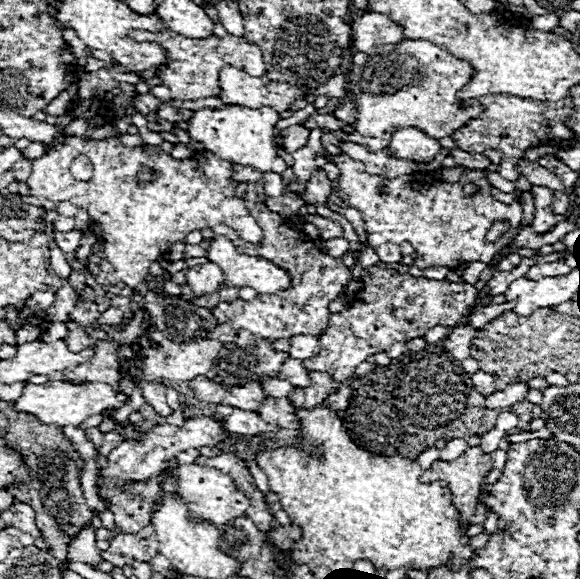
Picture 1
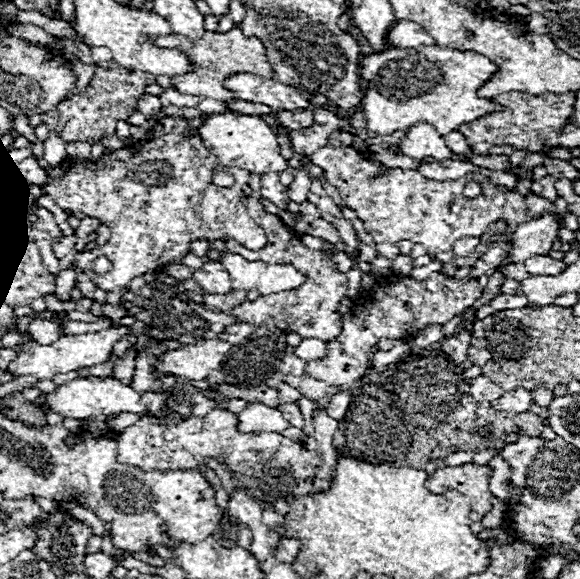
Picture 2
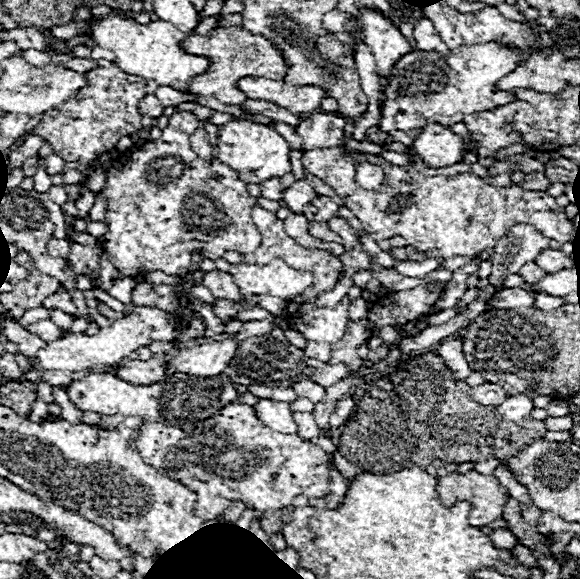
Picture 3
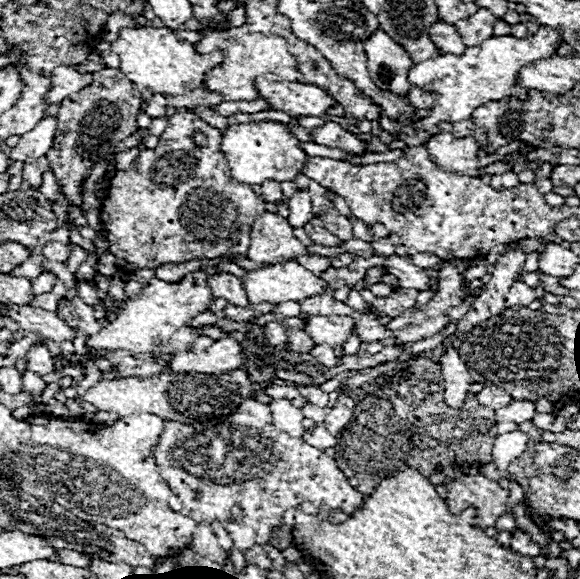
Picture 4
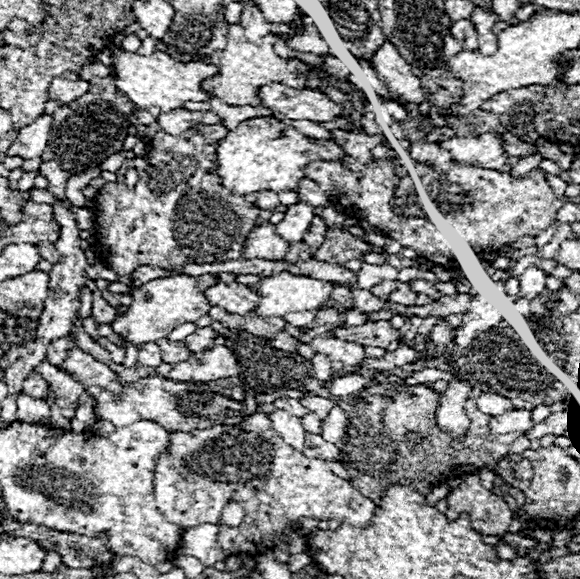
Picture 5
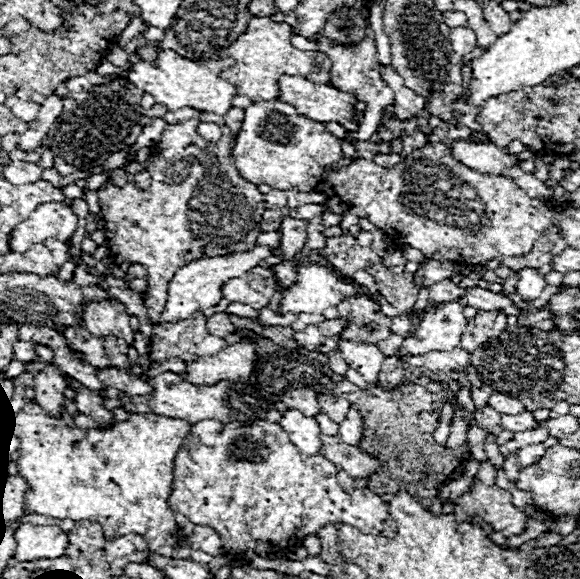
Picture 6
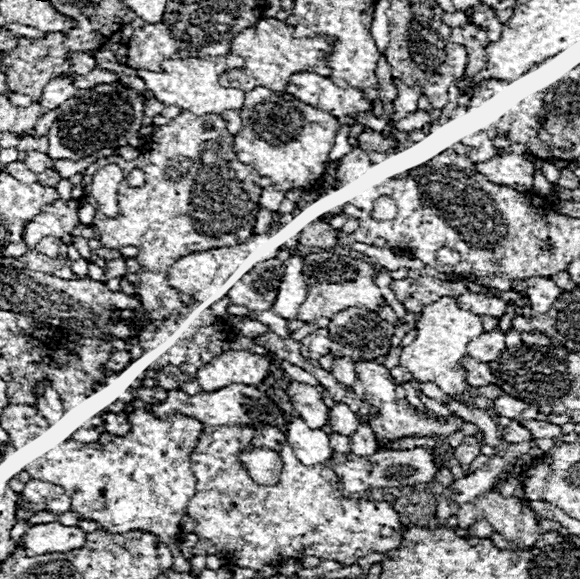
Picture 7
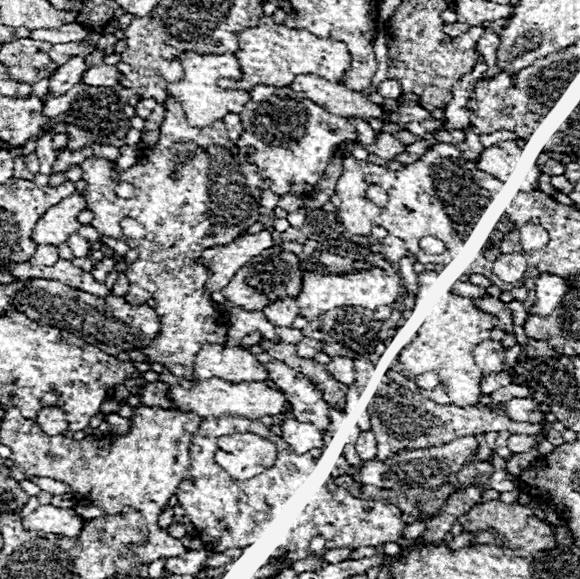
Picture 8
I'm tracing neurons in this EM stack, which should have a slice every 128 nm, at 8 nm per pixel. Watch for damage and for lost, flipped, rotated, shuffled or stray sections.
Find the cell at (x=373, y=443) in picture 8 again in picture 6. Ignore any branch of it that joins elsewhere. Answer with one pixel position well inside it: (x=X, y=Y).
(x=350, y=430)

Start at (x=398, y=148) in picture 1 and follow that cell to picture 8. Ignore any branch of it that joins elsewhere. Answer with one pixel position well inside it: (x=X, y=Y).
(x=507, y=161)

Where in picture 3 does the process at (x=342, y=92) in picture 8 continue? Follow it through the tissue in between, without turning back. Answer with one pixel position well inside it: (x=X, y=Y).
(x=303, y=100)

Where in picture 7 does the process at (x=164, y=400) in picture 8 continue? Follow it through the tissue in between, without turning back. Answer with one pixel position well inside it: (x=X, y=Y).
(x=153, y=395)

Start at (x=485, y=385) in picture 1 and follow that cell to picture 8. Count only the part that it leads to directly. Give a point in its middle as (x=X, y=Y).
(x=524, y=410)

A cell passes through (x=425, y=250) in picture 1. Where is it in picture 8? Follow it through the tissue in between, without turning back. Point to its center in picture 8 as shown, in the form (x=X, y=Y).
(x=447, y=196)

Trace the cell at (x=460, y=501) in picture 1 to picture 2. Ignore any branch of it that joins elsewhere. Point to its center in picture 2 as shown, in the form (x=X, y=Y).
(x=473, y=480)

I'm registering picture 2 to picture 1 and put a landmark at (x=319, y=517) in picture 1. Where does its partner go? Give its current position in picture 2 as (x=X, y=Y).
(x=319, y=517)

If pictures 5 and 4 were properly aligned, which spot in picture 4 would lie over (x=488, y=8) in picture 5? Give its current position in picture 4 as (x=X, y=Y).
(x=480, y=15)

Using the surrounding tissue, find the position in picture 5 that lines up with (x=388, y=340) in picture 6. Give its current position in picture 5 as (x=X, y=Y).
(x=380, y=346)

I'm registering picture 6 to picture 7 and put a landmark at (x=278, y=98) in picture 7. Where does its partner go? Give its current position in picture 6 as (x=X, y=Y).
(x=283, y=104)

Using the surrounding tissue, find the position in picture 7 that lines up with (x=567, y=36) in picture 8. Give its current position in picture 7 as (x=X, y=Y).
(x=568, y=34)

